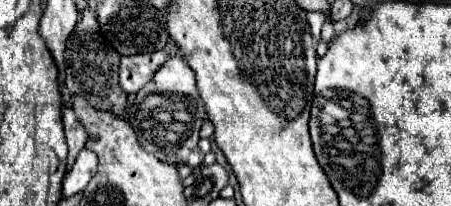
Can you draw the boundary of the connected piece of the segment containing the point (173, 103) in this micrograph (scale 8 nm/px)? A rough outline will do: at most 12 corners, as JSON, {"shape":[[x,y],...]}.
{"shape":[[166,60],[126,120],[146,152],[198,168],[206,112],[194,72]]}

